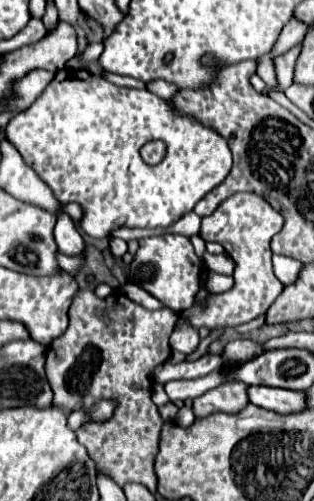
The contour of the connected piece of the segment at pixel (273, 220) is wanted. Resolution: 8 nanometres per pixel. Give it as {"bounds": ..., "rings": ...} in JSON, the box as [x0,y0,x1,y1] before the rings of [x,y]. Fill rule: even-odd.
{"bounds":[183,192,283,328],"rings":[[[235,192],[219,208],[201,220],[199,236],[205,242],[219,242],[225,252],[233,258],[233,288],[221,294],[209,294],[205,306],[193,304],[183,312],[183,318],[195,328],[229,328],[263,316],[267,308],[275,302],[277,294],[283,290],[283,284],[273,274],[271,266],[271,238],[283,228],[283,218],[277,210],[273,210],[265,198],[255,196],[251,192]]]}

